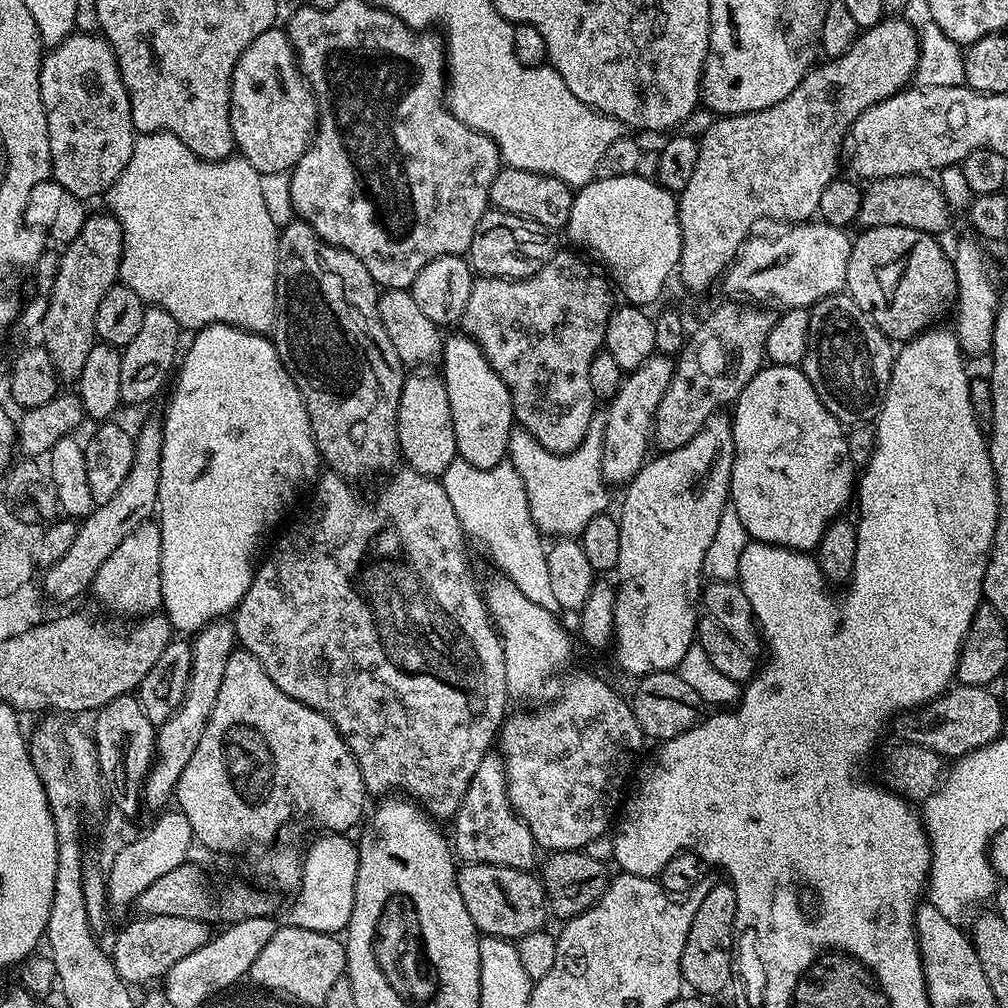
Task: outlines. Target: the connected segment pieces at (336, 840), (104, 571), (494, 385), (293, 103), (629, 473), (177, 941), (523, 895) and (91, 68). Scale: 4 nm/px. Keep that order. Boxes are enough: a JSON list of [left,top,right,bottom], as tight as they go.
[[284,833,358,935],[90,522,164,618],[442,334,514,468],[230,27,316,177],[602,354,674,486],[110,916,210,986],[456,862,550,942],[40,31,138,201]]

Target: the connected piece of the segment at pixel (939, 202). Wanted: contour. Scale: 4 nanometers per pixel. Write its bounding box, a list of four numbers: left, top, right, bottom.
[858,175,949,234]

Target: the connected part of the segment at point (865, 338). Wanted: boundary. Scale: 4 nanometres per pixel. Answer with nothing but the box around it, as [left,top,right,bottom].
[802,294,894,426]

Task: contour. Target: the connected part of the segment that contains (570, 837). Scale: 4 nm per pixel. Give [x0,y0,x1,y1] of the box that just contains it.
[498,672,646,853]

